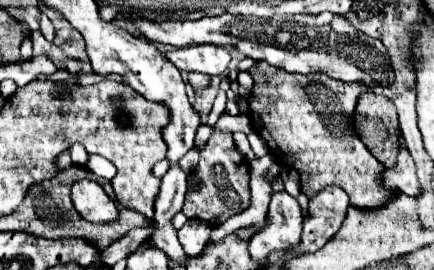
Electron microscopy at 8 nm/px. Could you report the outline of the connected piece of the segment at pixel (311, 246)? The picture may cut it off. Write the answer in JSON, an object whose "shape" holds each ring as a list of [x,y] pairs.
{"shape":[[[326,187],[314,199],[310,199],[310,217],[302,231],[302,243],[290,251],[312,253],[324,247],[344,221],[348,209],[348,197],[342,189]]]}

